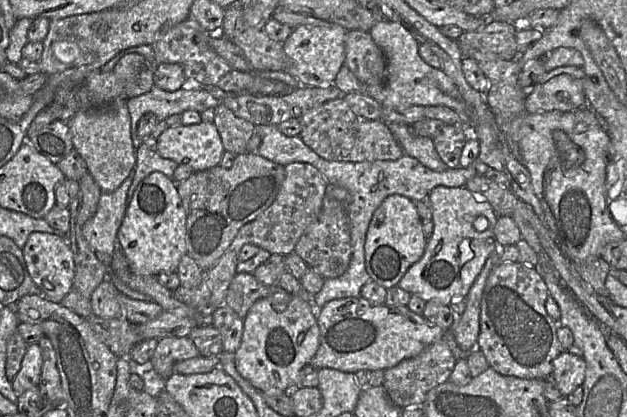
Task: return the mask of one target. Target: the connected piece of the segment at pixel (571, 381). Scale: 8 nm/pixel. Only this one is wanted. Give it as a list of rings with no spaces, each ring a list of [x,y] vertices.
[[[562,351],[553,360],[552,365],[551,376],[562,397],[566,398],[576,388],[581,387],[586,370],[586,363],[582,357]]]

